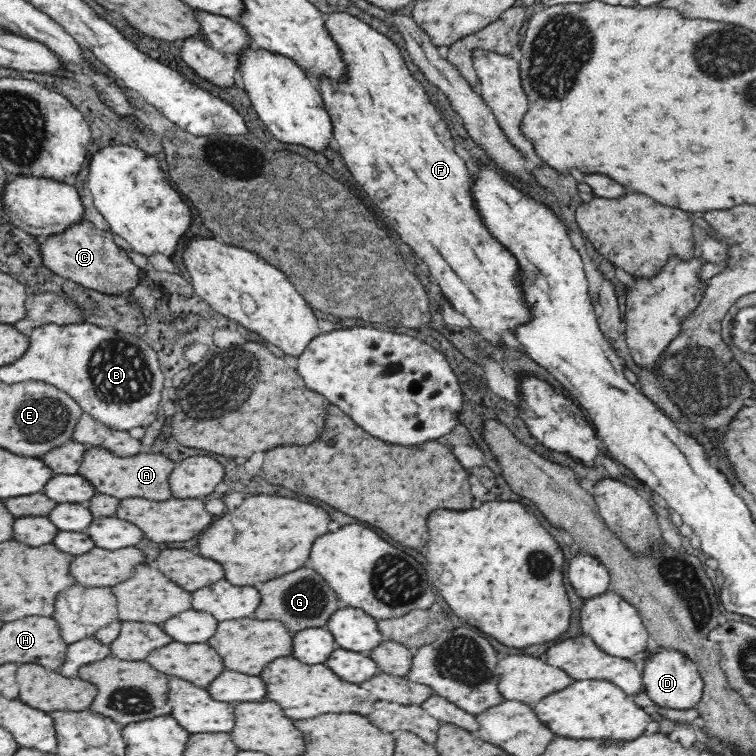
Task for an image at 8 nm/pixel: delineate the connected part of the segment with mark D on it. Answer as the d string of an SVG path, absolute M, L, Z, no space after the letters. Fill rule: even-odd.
M650 644L653 652L643 660L643 690L656 704L672 709L695 708L703 693L703 678L697 664L690 657L676 649L666 649Z

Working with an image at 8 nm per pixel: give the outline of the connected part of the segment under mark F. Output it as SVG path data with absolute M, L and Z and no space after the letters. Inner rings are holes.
M346 12L323 14L323 19L324 27L328 29L328 33L330 33L333 42L336 43L342 62L345 64L345 77L341 81L336 81L336 79L330 77L315 79L317 83L316 87L321 92L326 112L328 112L333 126L333 140L338 154L344 158L344 162L346 162L348 170L352 172L354 180L366 190L366 194L370 196L370 200L376 202L376 206L382 210L382 214L386 216L386 220L392 224L392 228L398 232L398 235L404 240L404 243L412 248L412 251L418 257L418 263L434 276L434 280L438 282L438 286L441 288L443 298L449 301L456 311L462 313L470 321L471 327L478 332L479 336L481 336L480 338L490 341L494 347L504 344L501 340L504 330L513 333L513 330L518 325L527 323L531 319L529 308L524 303L524 293L521 291L519 280L517 280L520 267L518 267L516 256L504 248L502 244L498 243L496 238L492 238L492 234L488 232L481 216L478 214L474 199L471 195L473 177L468 171L464 159L461 159L456 153L454 140L444 120L442 120L442 117L436 111L434 104L430 102L430 97L427 95L425 88L413 77L413 74L405 63L401 50L390 37L386 37L383 33L371 28L366 22L358 19L356 16L350 16Z

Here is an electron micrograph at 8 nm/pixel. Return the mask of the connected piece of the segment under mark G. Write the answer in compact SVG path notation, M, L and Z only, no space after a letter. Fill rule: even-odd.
M300 568L276 580L268 580L260 586L262 602L256 610L258 620L280 620L288 630L324 627L328 618L342 608L336 592L326 584L326 580L314 568Z

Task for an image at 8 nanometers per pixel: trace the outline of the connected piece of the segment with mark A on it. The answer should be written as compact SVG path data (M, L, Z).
M90 448L84 454L80 476L90 480L100 494L116 496L120 500L132 498L132 496L144 496L148 500L162 502L172 498L170 484L168 484L168 476L172 470L174 470L174 462L162 454L136 454L136 456L120 458L104 448Z

